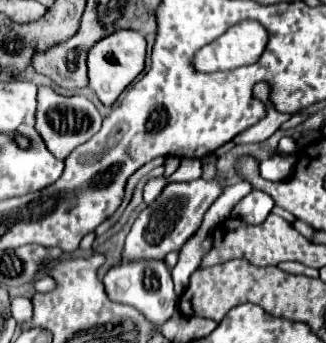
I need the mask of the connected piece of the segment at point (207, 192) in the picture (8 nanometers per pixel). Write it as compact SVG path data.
M199 178L191 182L171 182L163 188L159 198L149 204L131 226L131 232L125 240L123 250L123 262L135 262L135 260L163 260L169 252L179 252L185 240L195 234L195 230L201 226L203 214L209 210L209 206L215 202L215 198L221 194L221 182L213 178L211 182Z

